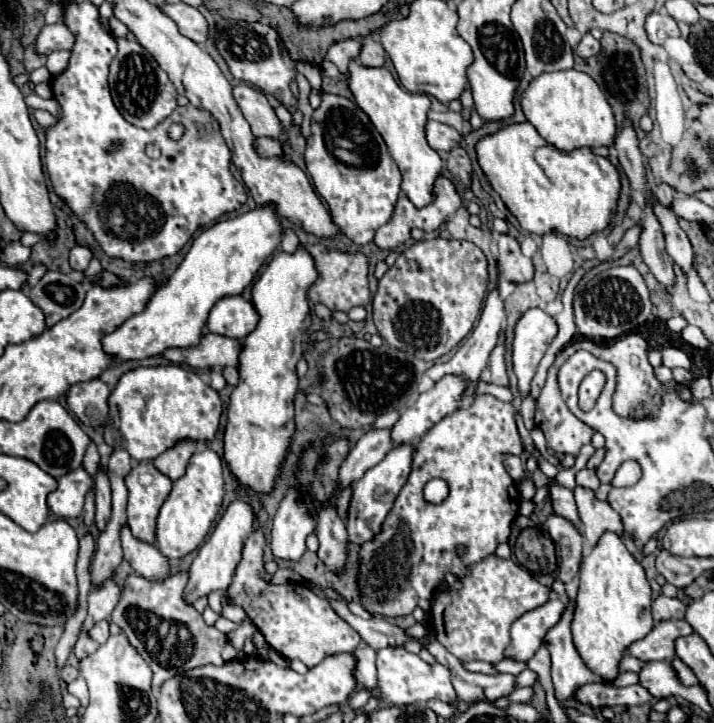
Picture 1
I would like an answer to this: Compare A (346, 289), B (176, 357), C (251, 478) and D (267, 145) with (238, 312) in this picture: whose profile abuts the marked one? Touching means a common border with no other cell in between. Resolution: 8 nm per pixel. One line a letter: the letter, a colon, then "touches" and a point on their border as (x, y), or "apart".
A: apart
B: touches (223, 335)
C: touches (256, 323)
D: apart

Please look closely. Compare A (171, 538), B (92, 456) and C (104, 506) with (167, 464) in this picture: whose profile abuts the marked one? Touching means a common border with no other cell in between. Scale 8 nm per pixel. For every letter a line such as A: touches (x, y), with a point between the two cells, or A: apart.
A: touches (186, 465)
B: apart
C: apart

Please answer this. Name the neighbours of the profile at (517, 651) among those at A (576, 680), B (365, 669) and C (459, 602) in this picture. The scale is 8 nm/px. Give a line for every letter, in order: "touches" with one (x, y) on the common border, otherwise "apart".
A: touches (555, 624)
B: apart
C: touches (517, 618)

